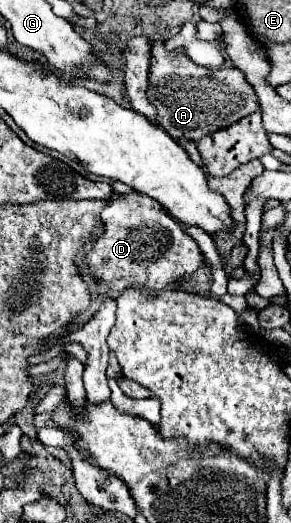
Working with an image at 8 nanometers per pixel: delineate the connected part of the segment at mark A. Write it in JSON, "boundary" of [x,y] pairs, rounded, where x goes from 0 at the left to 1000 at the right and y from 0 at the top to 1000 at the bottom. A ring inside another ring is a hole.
{"boundary":[[[557,75],[522,78],[509,193],[543,212],[543,239],[605,270],[680,270],[687,262],[777,247],[777,239],[804,239],[845,220],[893,212],[873,166],[811,128],[680,128],[639,105],[577,98]]]}

